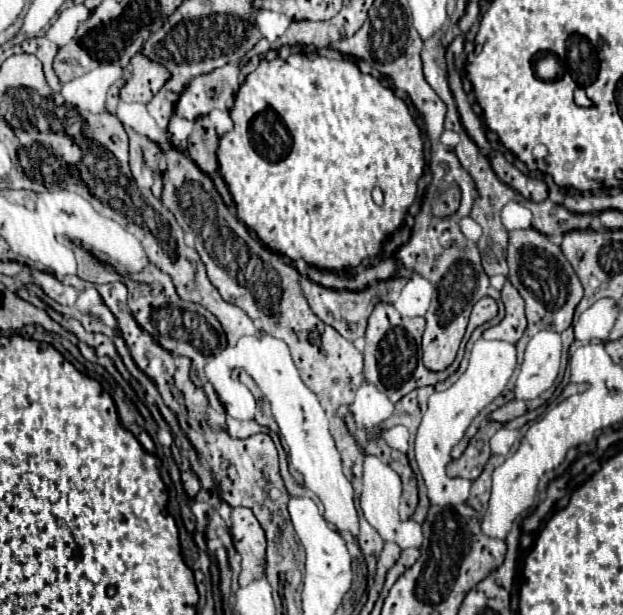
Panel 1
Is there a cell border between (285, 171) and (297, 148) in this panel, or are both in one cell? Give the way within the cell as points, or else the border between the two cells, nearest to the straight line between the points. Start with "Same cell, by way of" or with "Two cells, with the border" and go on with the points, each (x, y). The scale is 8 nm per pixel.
Same cell, by way of (293, 174)

